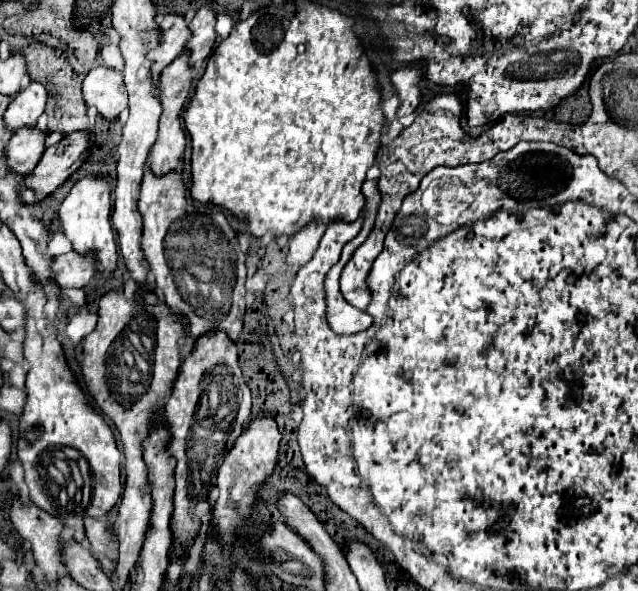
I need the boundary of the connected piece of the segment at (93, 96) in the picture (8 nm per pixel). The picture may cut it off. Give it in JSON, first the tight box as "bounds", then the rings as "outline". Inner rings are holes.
{"bounds":[83,66,127,122],"outline":[[[95,66],[83,80],[83,98],[87,108],[95,106],[105,122],[113,122],[127,108],[127,90],[123,76],[105,66]]]}

